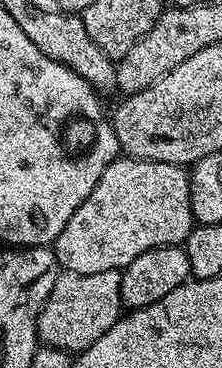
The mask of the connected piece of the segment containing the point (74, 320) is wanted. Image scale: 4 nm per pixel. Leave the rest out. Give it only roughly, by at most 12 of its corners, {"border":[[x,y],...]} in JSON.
{"border":[[119,270],[60,272],[39,341],[79,352],[122,317]]}

